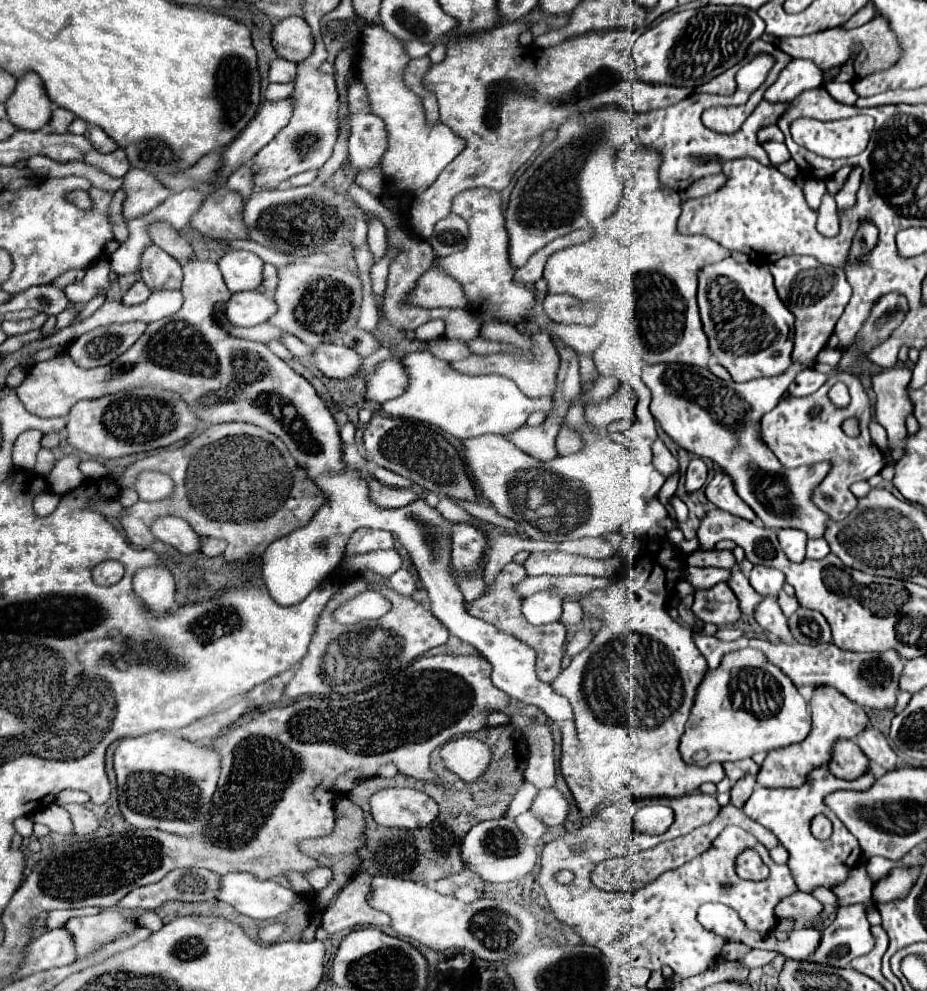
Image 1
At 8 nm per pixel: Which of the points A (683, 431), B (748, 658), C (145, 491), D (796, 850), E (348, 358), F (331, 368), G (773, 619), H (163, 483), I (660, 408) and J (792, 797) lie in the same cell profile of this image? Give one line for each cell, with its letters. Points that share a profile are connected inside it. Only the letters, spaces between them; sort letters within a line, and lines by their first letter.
A I
B
C H
D J
E F
G

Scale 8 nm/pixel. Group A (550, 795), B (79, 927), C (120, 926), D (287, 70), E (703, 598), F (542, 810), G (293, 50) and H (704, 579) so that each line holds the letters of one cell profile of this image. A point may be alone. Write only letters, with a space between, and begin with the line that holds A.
A F
B C
D
E
G
H

